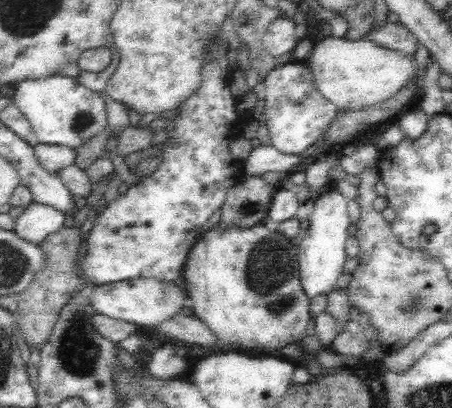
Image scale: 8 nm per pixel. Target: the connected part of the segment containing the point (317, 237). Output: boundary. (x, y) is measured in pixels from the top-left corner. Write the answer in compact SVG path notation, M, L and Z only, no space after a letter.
M331 186L323 194L317 196L314 201L315 210L308 218L309 228L305 232L305 238L297 246L299 249L300 283L309 300L313 300L315 296L325 296L335 288L348 259L345 244L350 237L347 231L350 225L347 215L348 200L343 194Z

